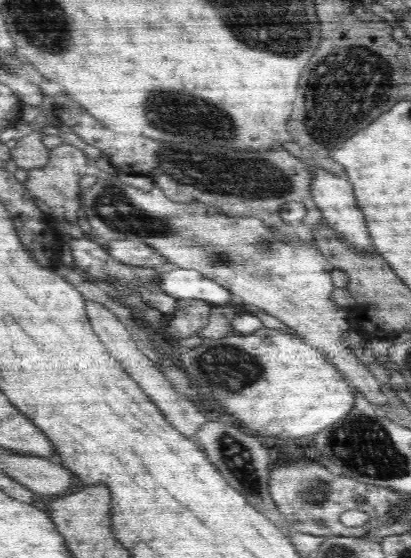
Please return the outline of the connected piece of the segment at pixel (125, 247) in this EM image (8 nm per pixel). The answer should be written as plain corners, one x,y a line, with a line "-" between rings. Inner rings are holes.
124,239
122,241
116,240
104,240
107,243
108,254
112,256
115,260
121,261
126,265
137,265
137,266
160,266
164,265
165,269
173,267
168,260
164,257
157,255
156,251
148,247
145,243
134,242
130,239

